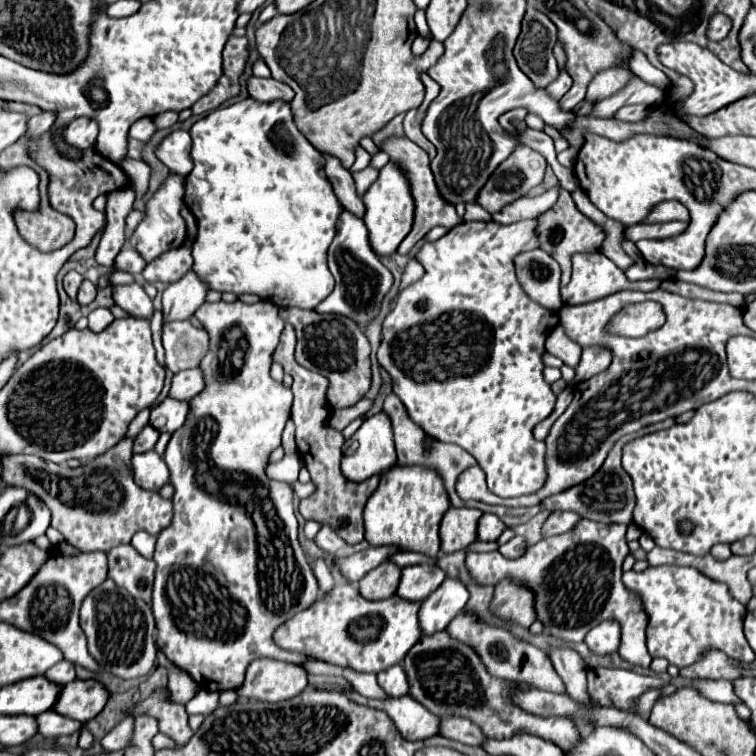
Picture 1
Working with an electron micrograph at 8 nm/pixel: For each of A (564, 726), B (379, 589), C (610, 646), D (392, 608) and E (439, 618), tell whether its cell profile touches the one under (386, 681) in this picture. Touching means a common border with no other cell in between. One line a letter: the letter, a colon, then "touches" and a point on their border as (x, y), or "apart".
A: touches (406, 677)
B: apart
C: apart
D: touches (389, 667)
E: apart

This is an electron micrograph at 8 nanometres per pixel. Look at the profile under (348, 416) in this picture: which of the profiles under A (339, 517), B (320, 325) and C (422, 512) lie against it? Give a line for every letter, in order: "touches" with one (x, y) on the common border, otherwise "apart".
A: touches (329, 424)
B: touches (348, 406)
C: apart

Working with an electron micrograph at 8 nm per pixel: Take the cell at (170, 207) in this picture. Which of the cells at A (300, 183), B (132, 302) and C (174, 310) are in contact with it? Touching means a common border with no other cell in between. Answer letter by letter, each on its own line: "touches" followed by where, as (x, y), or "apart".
A: touches (184, 192)
B: apart
C: apart

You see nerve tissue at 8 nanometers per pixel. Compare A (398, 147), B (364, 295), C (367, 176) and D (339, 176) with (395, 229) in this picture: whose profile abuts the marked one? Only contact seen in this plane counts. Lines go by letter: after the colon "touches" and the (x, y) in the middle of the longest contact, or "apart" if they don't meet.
A: touches (411, 200)
B: touches (369, 241)
C: touches (371, 183)
D: touches (363, 207)

